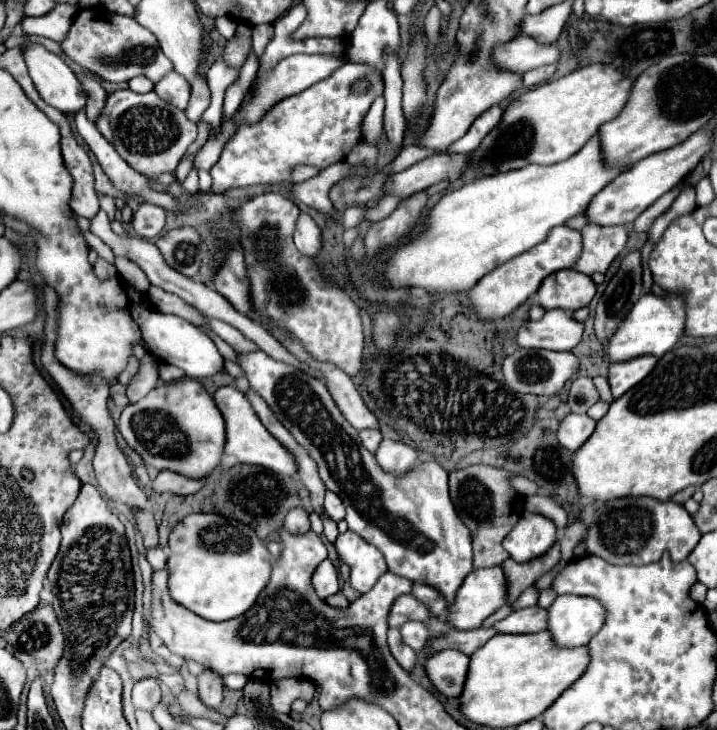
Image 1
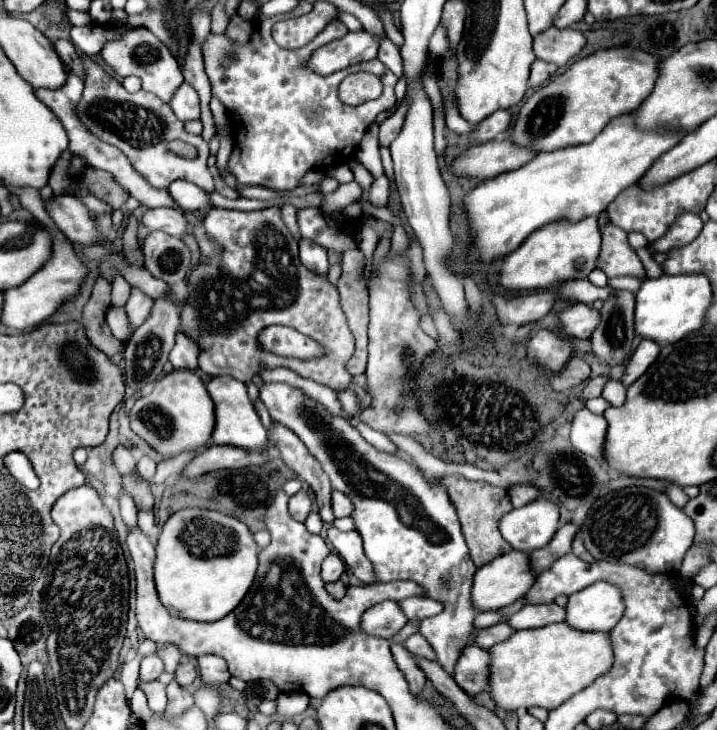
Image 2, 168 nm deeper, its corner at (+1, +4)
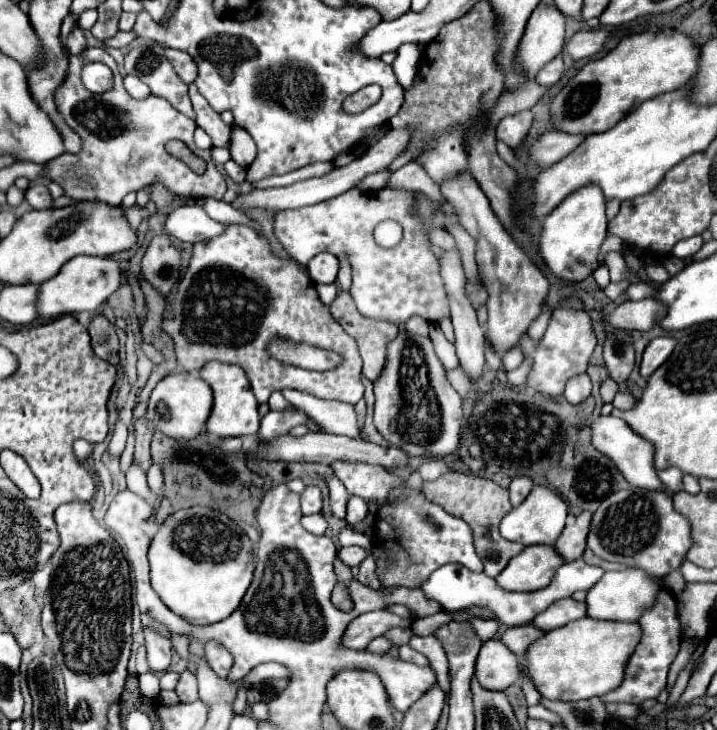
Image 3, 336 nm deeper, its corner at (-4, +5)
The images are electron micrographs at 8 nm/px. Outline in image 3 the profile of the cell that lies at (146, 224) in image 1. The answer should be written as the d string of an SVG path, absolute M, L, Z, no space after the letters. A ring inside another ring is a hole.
M181 206L167 216L165 230L181 242L195 244L223 234L225 226L211 220L199 206Z

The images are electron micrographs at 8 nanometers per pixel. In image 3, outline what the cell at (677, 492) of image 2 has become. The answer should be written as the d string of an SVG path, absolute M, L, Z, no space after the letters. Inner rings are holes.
M665 468L659 472L659 478L671 494L675 494L683 488L683 472L679 468Z

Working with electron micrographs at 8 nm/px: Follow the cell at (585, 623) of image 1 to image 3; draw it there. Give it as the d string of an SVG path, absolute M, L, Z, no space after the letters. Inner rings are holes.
M627 568L621 572L605 572L603 578L589 590L587 594L587 616L597 620L621 620L635 622L641 614L651 608L657 600L657 594L663 586L659 586L645 570Z

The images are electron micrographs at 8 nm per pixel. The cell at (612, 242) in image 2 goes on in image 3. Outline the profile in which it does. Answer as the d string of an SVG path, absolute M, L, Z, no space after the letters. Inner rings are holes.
M657 264L657 266L649 266L647 268L647 276L651 278L651 282L653 284L663 284L663 282L667 282L671 276L669 276L669 272L665 270L665 266L663 264Z

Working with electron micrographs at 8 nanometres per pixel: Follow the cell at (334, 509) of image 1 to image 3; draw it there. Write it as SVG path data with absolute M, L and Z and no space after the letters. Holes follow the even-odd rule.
M351 496L347 504L347 522L359 524L367 516L367 502L359 496Z

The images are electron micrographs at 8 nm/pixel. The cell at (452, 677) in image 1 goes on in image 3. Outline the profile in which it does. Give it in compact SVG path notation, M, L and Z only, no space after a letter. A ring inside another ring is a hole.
M489 640L481 646L475 676L487 690L505 690L521 680L519 658L501 640Z

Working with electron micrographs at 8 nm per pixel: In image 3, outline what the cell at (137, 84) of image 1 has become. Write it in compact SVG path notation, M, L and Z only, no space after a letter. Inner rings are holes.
M125 76L125 90L129 92L131 98L137 98L137 100L143 100L151 94L151 90L135 76Z

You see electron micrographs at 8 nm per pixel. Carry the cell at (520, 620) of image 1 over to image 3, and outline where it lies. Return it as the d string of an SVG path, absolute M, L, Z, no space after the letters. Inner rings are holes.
M563 598L563 600L553 602L545 612L537 614L533 624L537 628L549 632L553 628L565 626L567 622L573 622L573 620L579 620L585 616L587 616L587 604L585 602L577 602L573 598Z

